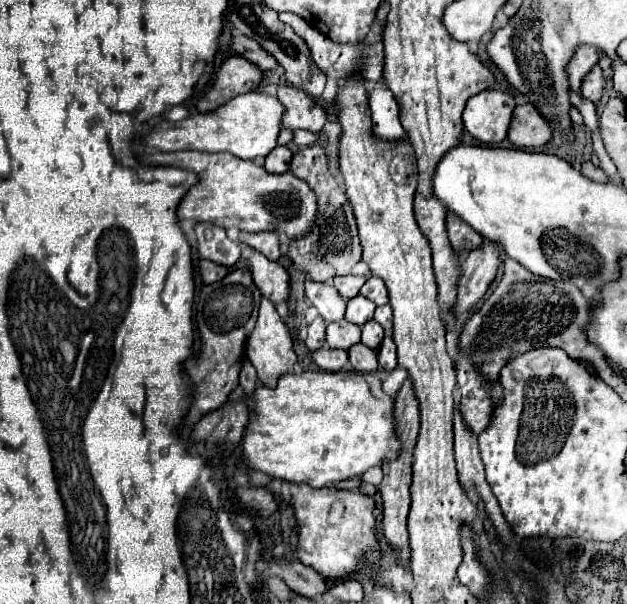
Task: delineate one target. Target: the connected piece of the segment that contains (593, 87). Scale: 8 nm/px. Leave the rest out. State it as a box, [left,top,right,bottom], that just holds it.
[580,66,606,102]

